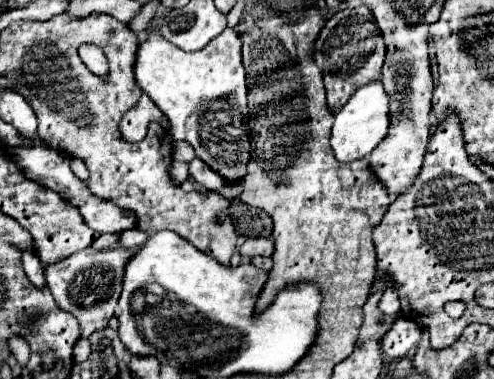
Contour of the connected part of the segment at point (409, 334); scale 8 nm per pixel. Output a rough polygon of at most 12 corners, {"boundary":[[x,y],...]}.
{"boundary":[[398,320],[382,338],[384,358],[394,360],[418,344],[420,328]]}

